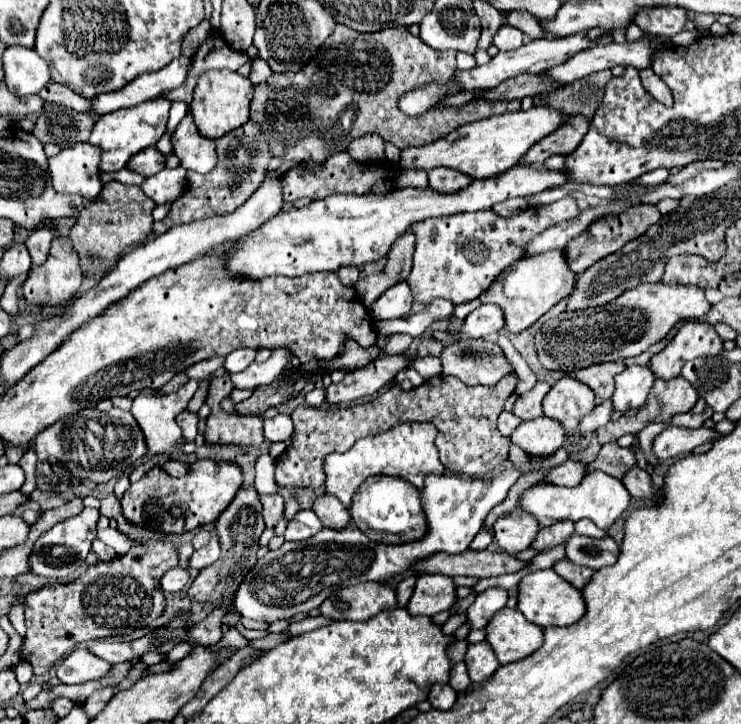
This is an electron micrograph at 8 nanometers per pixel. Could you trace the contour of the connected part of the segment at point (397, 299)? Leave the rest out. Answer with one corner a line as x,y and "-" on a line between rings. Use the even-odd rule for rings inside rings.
397,283
393,287
389,287
371,307
371,315
375,319
399,319
399,317
407,317
411,313
411,305
413,305
413,297
411,297
411,289
409,285

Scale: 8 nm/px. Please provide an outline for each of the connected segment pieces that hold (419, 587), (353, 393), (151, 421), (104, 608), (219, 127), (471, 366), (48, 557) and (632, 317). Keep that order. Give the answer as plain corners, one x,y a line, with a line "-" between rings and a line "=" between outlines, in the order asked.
419,575
413,597
407,603
411,615
433,617
457,601
453,579
447,575
=
381,355
373,363
363,369
355,369
345,375
341,383
331,383
327,387
327,401
329,403
347,403
359,397
369,397
377,393
381,387
389,385
399,371
411,365
409,357
405,355
=
189,379
179,391
171,393
171,395
137,395
133,399
133,407
131,407
131,415
137,419
141,431
145,433
145,441
147,441
147,447
149,447
149,457
151,455
157,455
157,453
173,453
173,447
183,439
181,435
181,429
175,421
175,417
187,409
187,403
191,401
193,393
197,391
197,381
195,379
=
147,541
133,547
127,555
115,557
107,563
91,565
75,583
43,587
27,595
25,623
27,635
23,657
33,665
35,675
45,675
67,651
79,643
115,637
139,627
149,627
165,611
165,595
159,581
165,571
179,565
179,549
171,541
=
211,69
201,73
195,87
195,97
191,103
191,115
203,137
221,139
225,133
231,133
249,121
249,103
253,97
253,85
247,77
233,73
229,69
=
455,341
443,349
443,375
453,375
465,385
495,385
509,373
513,373
513,365
493,341
=
85,507
77,517
65,519
57,523
51,531
41,535
29,559
33,573
43,575
43,577
53,577
53,579
65,579
67,575
77,571
79,565
83,565
87,553
91,551
91,543
97,539
97,531
95,531
97,519
99,519
99,511
=
641,283
611,303
593,309
565,311
555,319
549,319
535,335
535,347
543,367
563,373
575,373
577,369
593,363
619,361
635,357
647,351
651,345
665,339
665,335
679,321
701,319
709,313
711,303
705,291
693,285
665,285
665,283

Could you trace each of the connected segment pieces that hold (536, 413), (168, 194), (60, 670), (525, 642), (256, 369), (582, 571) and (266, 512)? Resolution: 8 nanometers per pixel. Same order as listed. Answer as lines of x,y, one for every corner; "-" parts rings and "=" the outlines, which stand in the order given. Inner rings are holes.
537,383
531,391
519,395
519,399
517,399
515,407
513,407
513,413
515,413
521,421
541,417
541,415
543,415
541,401
543,401
543,397
547,395
549,389
551,389
549,383
=
183,167
163,169
161,173
145,179
141,183
141,191
151,197
157,205
177,199
187,185
187,171
=
77,647
71,655
67,655
61,665
57,667
57,677
61,683
85,683
99,677
105,677
109,673
111,665
95,655
91,655
87,649
=
503,607
485,627
487,641
491,643
501,665
515,663
529,657
543,645
543,629
527,621
517,609
=
277,349
277,351
273,351
273,355
265,363
251,363
245,371
233,373
231,381
237,389
269,385
283,373
285,365
289,363
289,357
291,357
291,351
=
563,559
559,563
553,565
555,573
559,573
563,579
567,579
573,587
577,587
579,591
583,591
583,587
589,583
589,579
593,577
593,569
585,569
585,567
577,567
571,561
=
281,493
259,495
259,501
263,505
263,519
265,519
267,527
275,527
279,517
283,515
283,497
281,497

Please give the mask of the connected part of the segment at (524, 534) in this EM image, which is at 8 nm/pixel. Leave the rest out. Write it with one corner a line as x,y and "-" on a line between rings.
519,507
499,517
491,529
495,545
509,555
517,555
529,549
537,531
539,531
539,523
535,521
535,517
531,517
525,511
521,513

